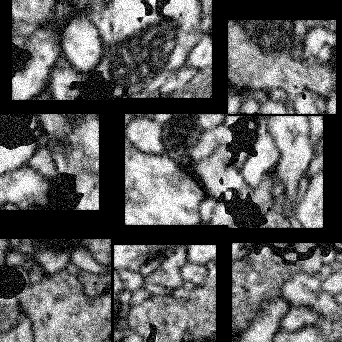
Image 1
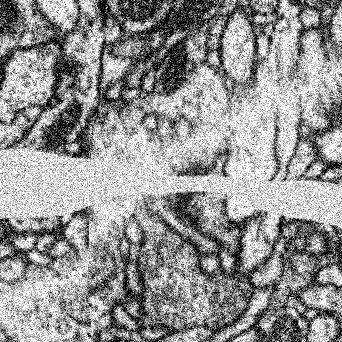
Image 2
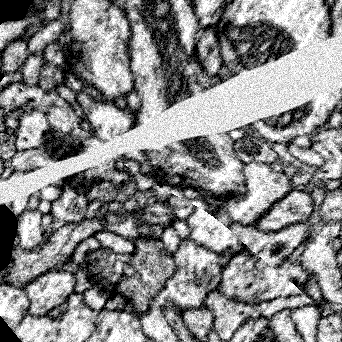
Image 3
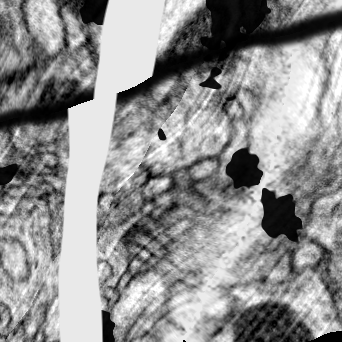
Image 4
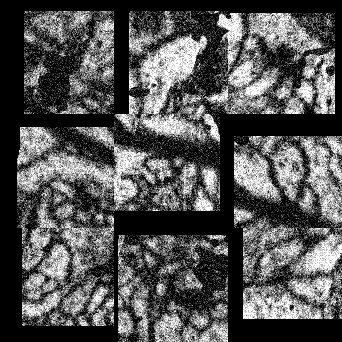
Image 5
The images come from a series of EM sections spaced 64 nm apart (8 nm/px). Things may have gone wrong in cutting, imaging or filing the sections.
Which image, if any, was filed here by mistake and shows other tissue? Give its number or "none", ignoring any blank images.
none

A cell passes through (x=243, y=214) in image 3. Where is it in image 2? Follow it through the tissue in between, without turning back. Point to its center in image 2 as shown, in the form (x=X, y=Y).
(x=252, y=165)

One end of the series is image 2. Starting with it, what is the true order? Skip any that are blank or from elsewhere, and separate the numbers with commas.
2, 4, 1, 5, 3

